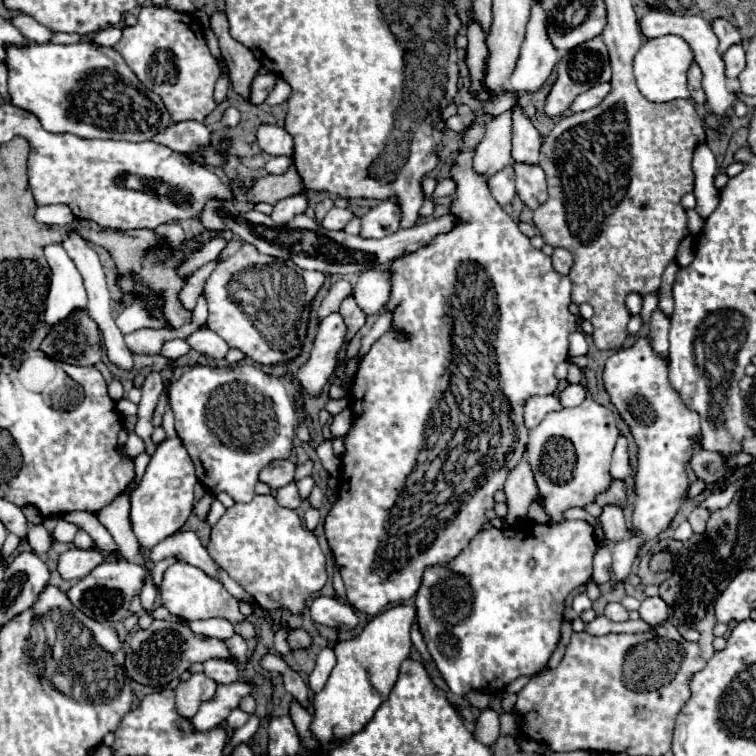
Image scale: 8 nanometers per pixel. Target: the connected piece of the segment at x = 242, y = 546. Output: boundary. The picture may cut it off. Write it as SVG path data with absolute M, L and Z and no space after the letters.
M257 494L247 504L227 508L211 530L207 552L267 610L283 608L291 614L303 614L307 598L327 582L325 554L317 536L301 524L295 510L279 506L271 494Z

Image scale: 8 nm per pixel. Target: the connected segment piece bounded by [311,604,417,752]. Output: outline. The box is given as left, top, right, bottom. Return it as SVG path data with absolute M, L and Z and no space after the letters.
M399 604L377 614L361 634L333 644L337 664L325 688L315 694L311 730L321 742L323 750L331 750L339 740L353 732L359 732L371 718L379 704L389 696L389 690L397 682L399 666L411 652L411 626L417 618L415 606Z

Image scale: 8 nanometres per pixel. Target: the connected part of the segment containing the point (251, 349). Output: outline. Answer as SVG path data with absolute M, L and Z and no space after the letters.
M243 244L237 254L219 262L207 278L207 326L217 332L229 348L241 350L257 364L273 366L295 360L301 354L307 334L311 302L323 282L323 272L297 268L291 260L265 256L255 252L251 244Z

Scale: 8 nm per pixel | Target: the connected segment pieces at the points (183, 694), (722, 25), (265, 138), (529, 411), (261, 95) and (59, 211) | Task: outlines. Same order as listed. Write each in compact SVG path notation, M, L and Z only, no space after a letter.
M193 674L187 682L181 682L175 688L177 694L177 712L183 718L193 718L201 706L201 702L209 700L217 690L217 684L209 680L205 674Z
M725 18L713 20L713 32L715 32L717 38L719 38L719 52L725 52L731 44L741 42L741 34L739 34L737 28L735 28L729 20L725 20Z
M261 126L259 128L259 144L267 144L267 152L271 154L293 154L291 136L279 126Z
M555 394L551 396L533 396L525 404L525 426L535 428L549 412L563 410L559 398Z
M267 72L267 74L259 74L255 80L253 80L253 86L251 86L251 102L253 104L263 104L265 98L269 96L269 92L273 90L273 86L277 84L279 76L273 74L273 72Z
M49 204L45 208L37 208L35 212L35 218L41 222L41 224L57 224L57 226L67 226L69 222L73 222L73 212L69 206L65 204Z

